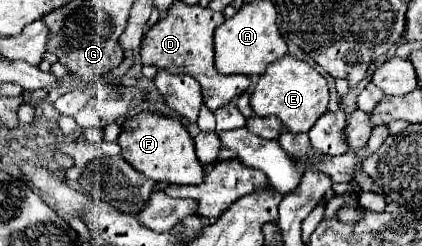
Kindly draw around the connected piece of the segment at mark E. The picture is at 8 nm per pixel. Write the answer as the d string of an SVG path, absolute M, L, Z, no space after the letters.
M283 55L279 61L273 61L259 77L251 95L251 109L257 117L277 115L283 121L285 129L291 133L307 133L315 125L315 121L327 111L327 101L329 89L325 77L309 63L291 55Z

